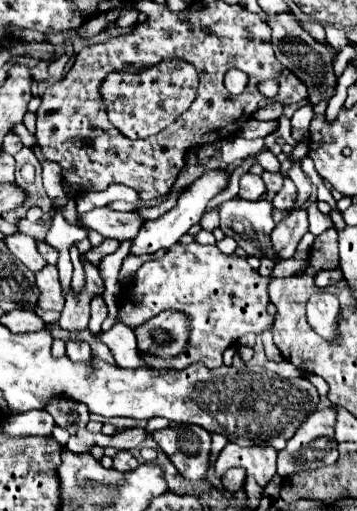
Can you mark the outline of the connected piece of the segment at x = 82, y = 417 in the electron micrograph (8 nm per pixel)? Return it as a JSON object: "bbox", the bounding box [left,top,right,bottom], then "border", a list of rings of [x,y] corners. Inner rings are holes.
{"bbox":[46,397,88,433],"border":[[[50,397],[50,401],[46,401],[46,411],[54,417],[56,425],[68,429],[70,433],[88,425],[88,407],[70,397]]]}

